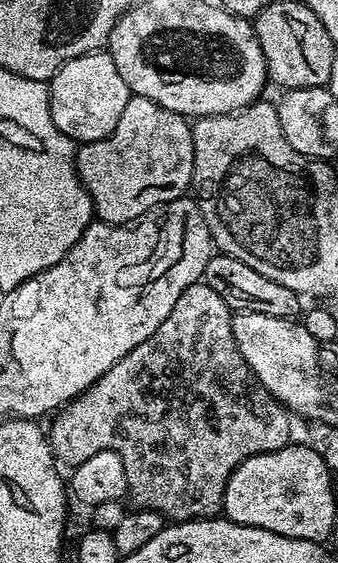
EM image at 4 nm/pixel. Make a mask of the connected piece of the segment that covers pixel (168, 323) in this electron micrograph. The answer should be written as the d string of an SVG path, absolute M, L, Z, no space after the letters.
M202 280L185 288L185 292L181 292L181 300L177 300L173 312L169 312L169 316L161 324L161 328L157 328L157 332L153 332L153 336L149 336L149 340L137 344L137 348L133 348L133 352L129 352L124 358L117 360L117 364L113 364L113 368L109 368L109 372L105 372L105 376L101 376L84 394L76 396L72 402L68 402L50 419L52 422L51 430L49 426L49 441L51 451L54 452L56 459L64 467L67 465L67 468L74 468L85 460L89 460L89 456L97 456L97 452L112 450L117 452L117 456L121 456L121 460L125 464L127 494L135 501L132 503L138 509L157 512L163 519L170 520L175 524L198 522L201 518L216 517L223 509L225 484L229 484L229 476L235 469L249 456L277 452L292 441L292 415L287 407L282 406L259 383L257 376L249 368L249 364L245 364L245 356L241 356L241 352L237 348L237 340L233 340L232 313L231 307L225 304L225 300L221 300L221 296L217 296L217 292L213 292L213 288L209 288Z

